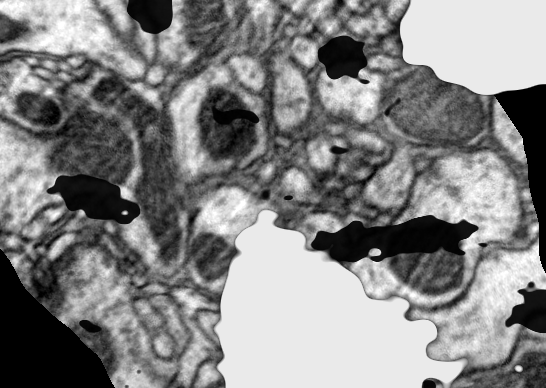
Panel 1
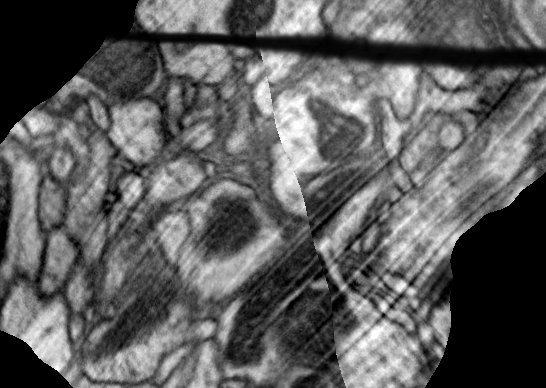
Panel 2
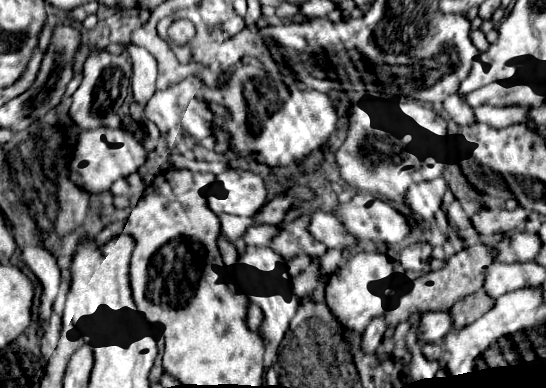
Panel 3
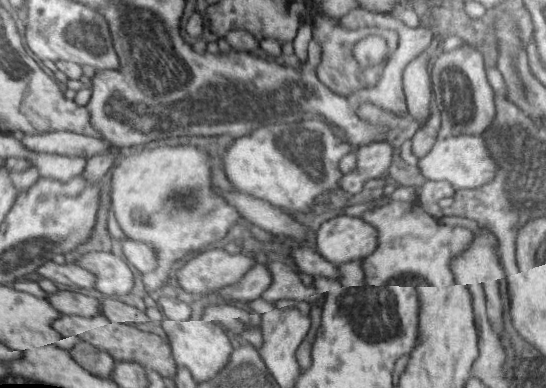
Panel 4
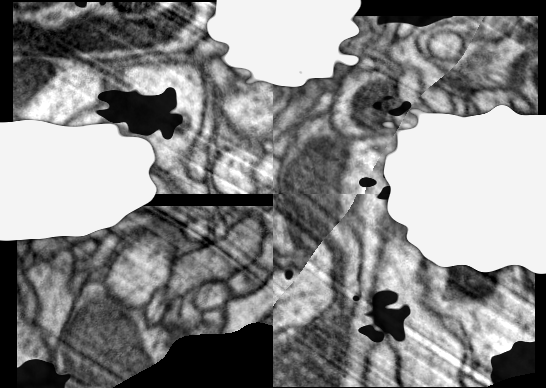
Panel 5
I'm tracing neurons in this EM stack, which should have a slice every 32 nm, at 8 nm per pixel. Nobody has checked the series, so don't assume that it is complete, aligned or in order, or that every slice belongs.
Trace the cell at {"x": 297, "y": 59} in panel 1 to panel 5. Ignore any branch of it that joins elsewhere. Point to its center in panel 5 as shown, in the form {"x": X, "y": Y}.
{"x": 195, "y": 232}

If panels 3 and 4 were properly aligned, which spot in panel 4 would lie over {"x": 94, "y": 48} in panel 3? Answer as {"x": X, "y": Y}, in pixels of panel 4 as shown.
{"x": 471, "y": 36}

